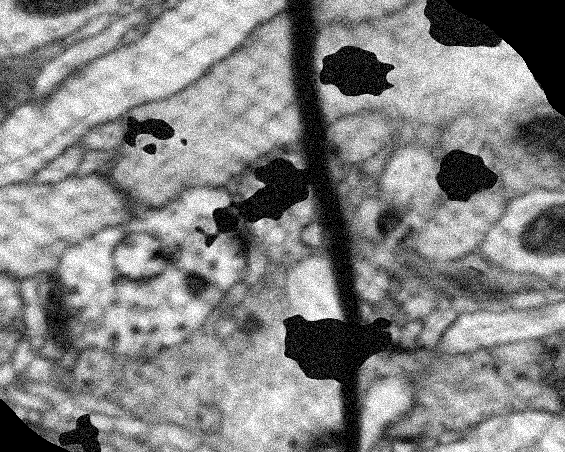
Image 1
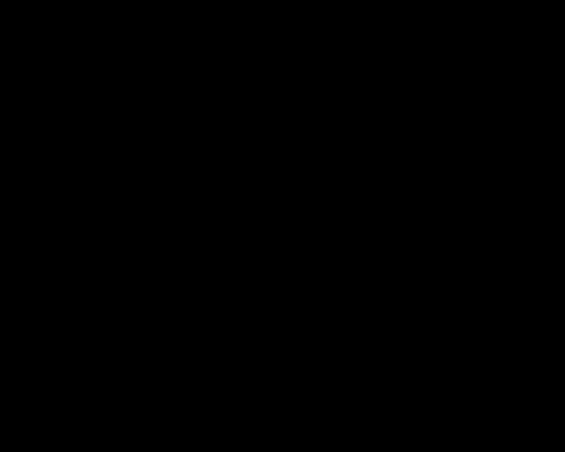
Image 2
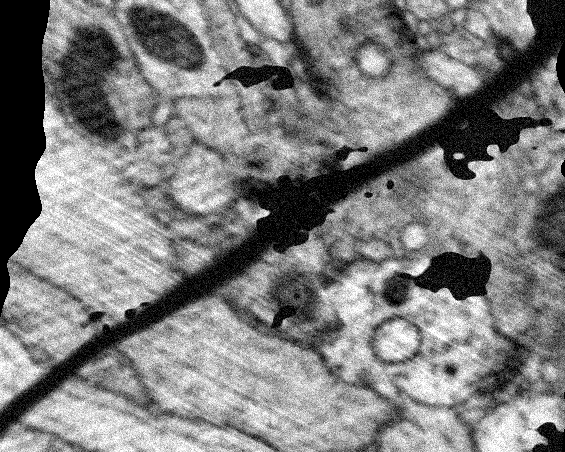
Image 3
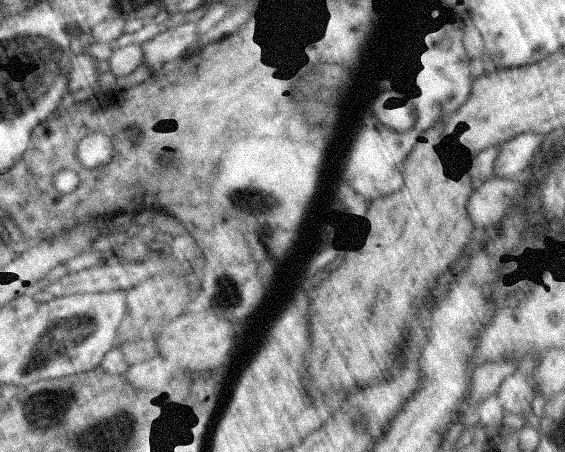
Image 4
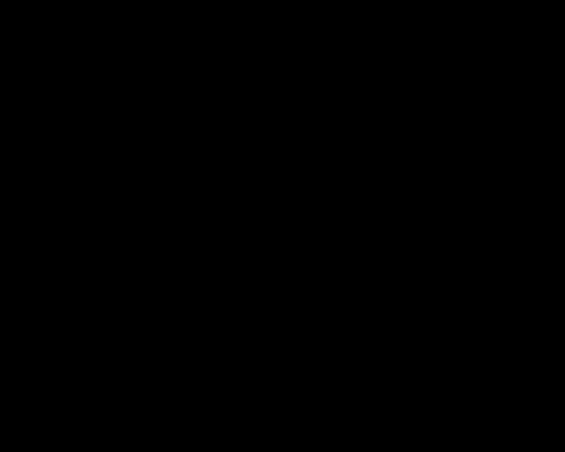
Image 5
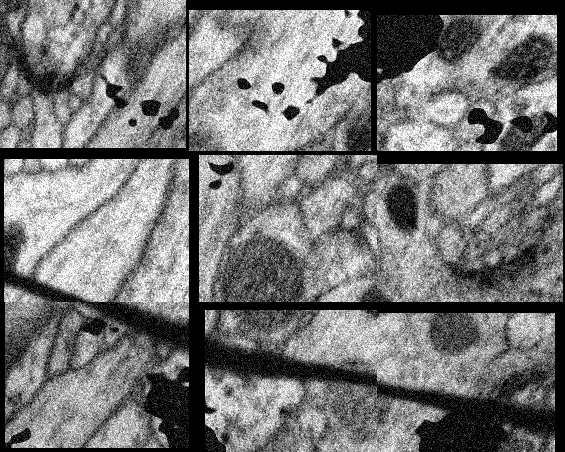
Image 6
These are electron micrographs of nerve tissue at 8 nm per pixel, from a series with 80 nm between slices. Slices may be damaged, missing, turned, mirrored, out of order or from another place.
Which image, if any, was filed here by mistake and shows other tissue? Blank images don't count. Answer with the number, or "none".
none

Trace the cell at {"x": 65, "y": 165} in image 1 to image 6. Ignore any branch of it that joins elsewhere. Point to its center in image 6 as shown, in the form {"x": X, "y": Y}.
{"x": 90, "y": 342}

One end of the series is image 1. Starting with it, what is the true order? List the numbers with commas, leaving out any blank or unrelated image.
1, 3, 4, 6

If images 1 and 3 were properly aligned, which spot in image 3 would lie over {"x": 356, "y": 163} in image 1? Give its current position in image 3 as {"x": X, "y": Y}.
{"x": 218, "y": 247}

